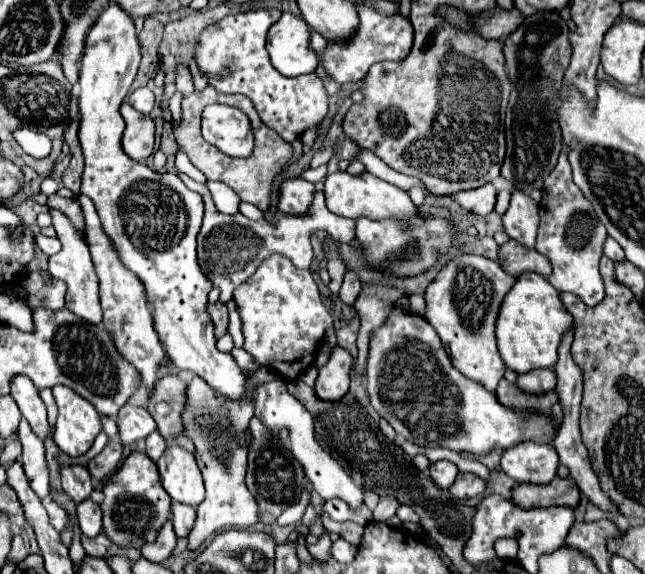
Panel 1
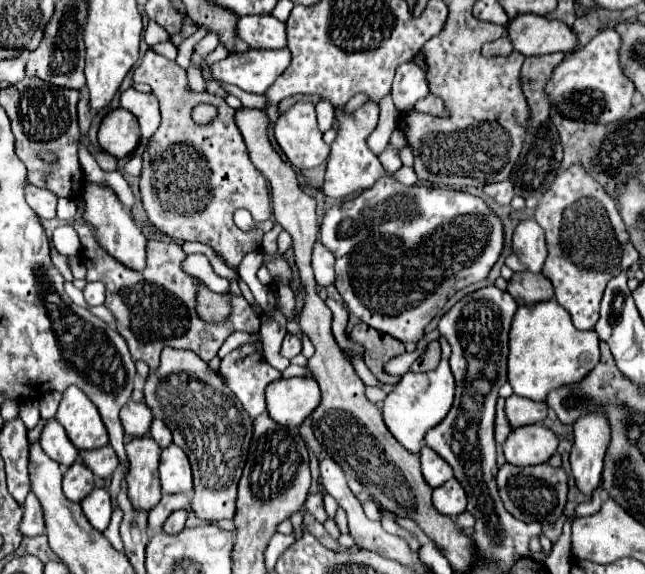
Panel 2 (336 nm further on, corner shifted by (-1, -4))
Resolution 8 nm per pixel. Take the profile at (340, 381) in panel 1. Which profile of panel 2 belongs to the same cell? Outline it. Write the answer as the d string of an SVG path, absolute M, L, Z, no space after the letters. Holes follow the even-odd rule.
M280 378L266 388L268 416L282 424L298 428L320 404L320 388L314 378Z

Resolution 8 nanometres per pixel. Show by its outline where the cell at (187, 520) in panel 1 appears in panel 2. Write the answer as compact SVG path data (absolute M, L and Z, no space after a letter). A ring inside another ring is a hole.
M176 510L176 512L172 512L172 514L168 516L168 520L164 522L164 530L166 530L168 534L180 532L180 530L184 528L184 524L186 524L186 516L188 516L186 510Z

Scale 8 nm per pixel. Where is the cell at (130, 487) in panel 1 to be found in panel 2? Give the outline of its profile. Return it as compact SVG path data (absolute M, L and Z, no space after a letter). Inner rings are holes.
M132 438L126 444L130 470L128 470L128 496L134 500L134 508L152 510L162 492L160 492L160 478L158 478L158 462L162 448L150 438Z

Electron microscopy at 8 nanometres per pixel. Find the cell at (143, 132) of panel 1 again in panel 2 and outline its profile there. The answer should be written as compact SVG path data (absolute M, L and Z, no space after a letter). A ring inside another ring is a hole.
M124 108L110 110L100 122L98 140L108 154L116 158L130 156L140 142L136 116Z

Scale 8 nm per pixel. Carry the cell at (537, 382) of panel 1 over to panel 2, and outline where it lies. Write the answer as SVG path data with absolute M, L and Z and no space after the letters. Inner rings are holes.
M512 394L510 398L506 398L506 418L510 422L512 428L518 428L520 424L534 424L534 422L542 422L546 418L548 406L546 402L534 402L528 398L522 398L518 394Z

